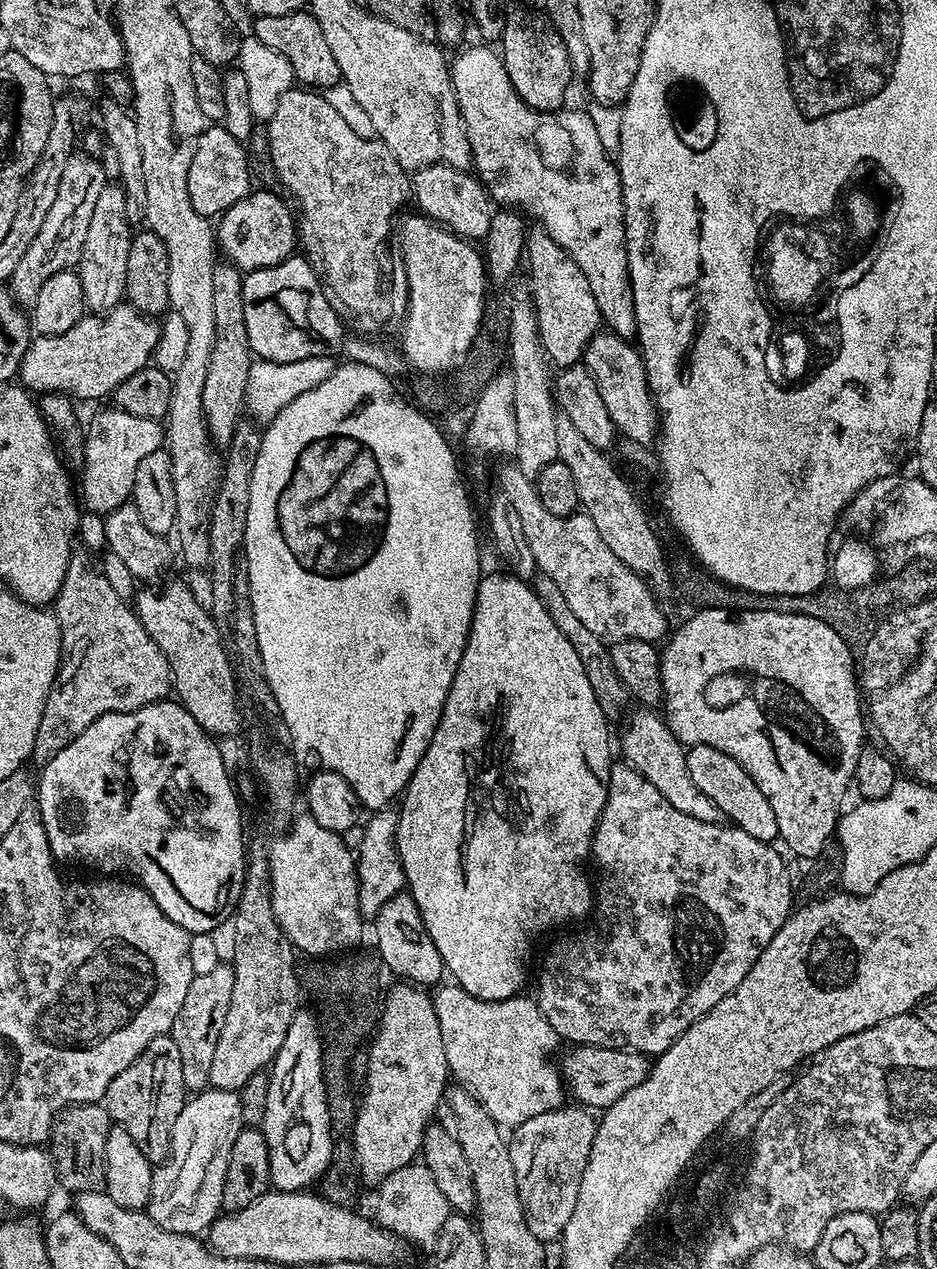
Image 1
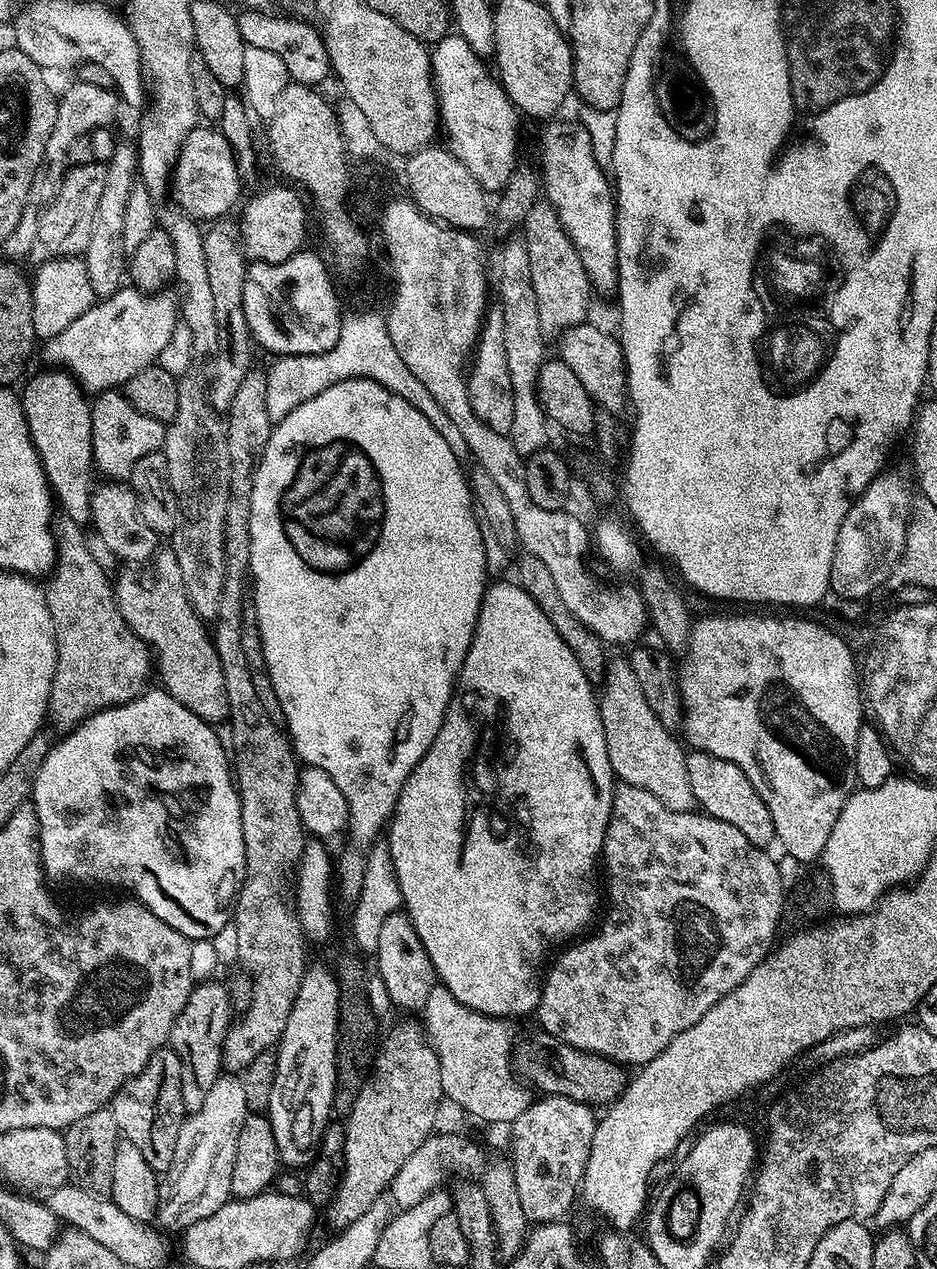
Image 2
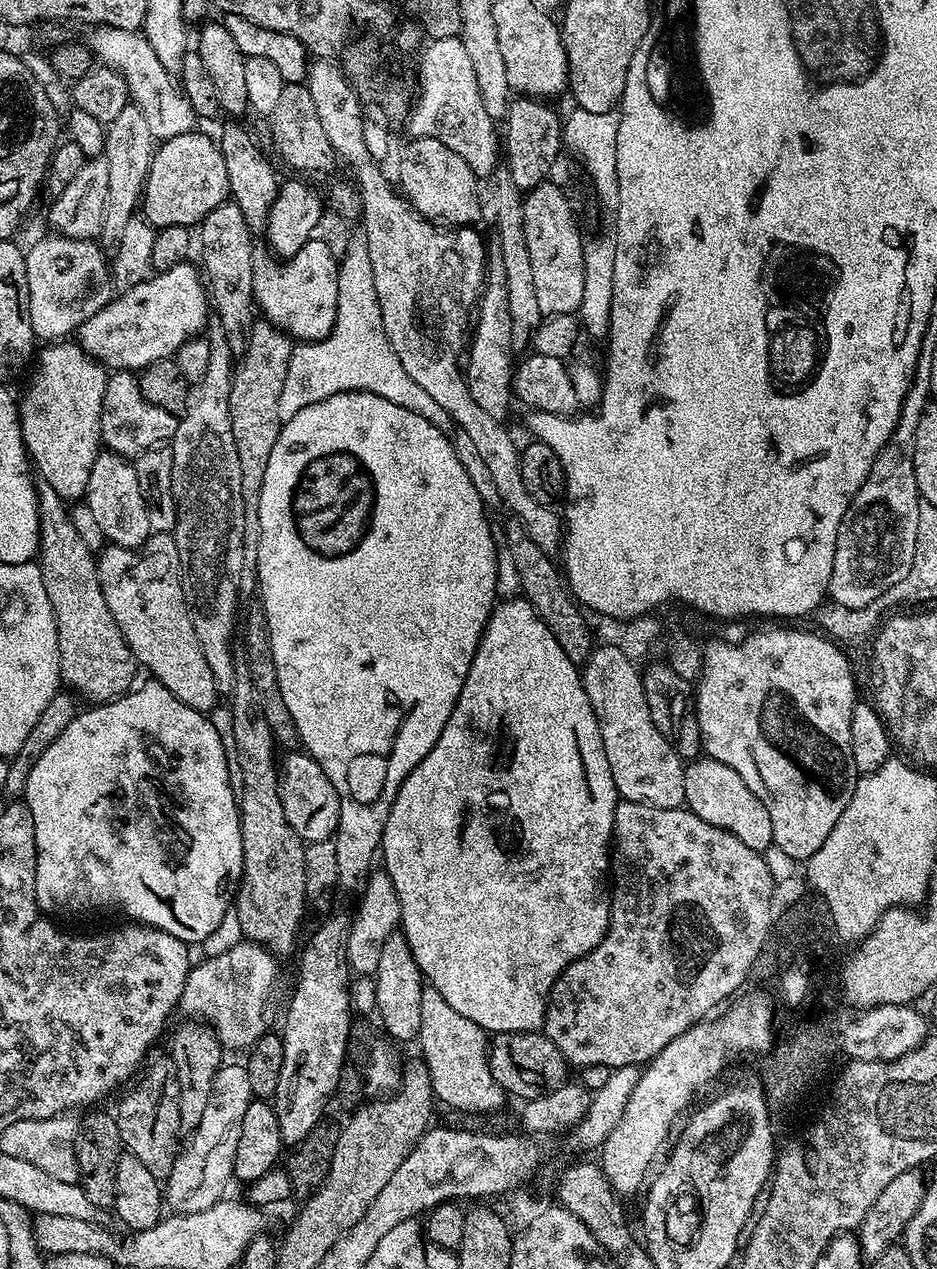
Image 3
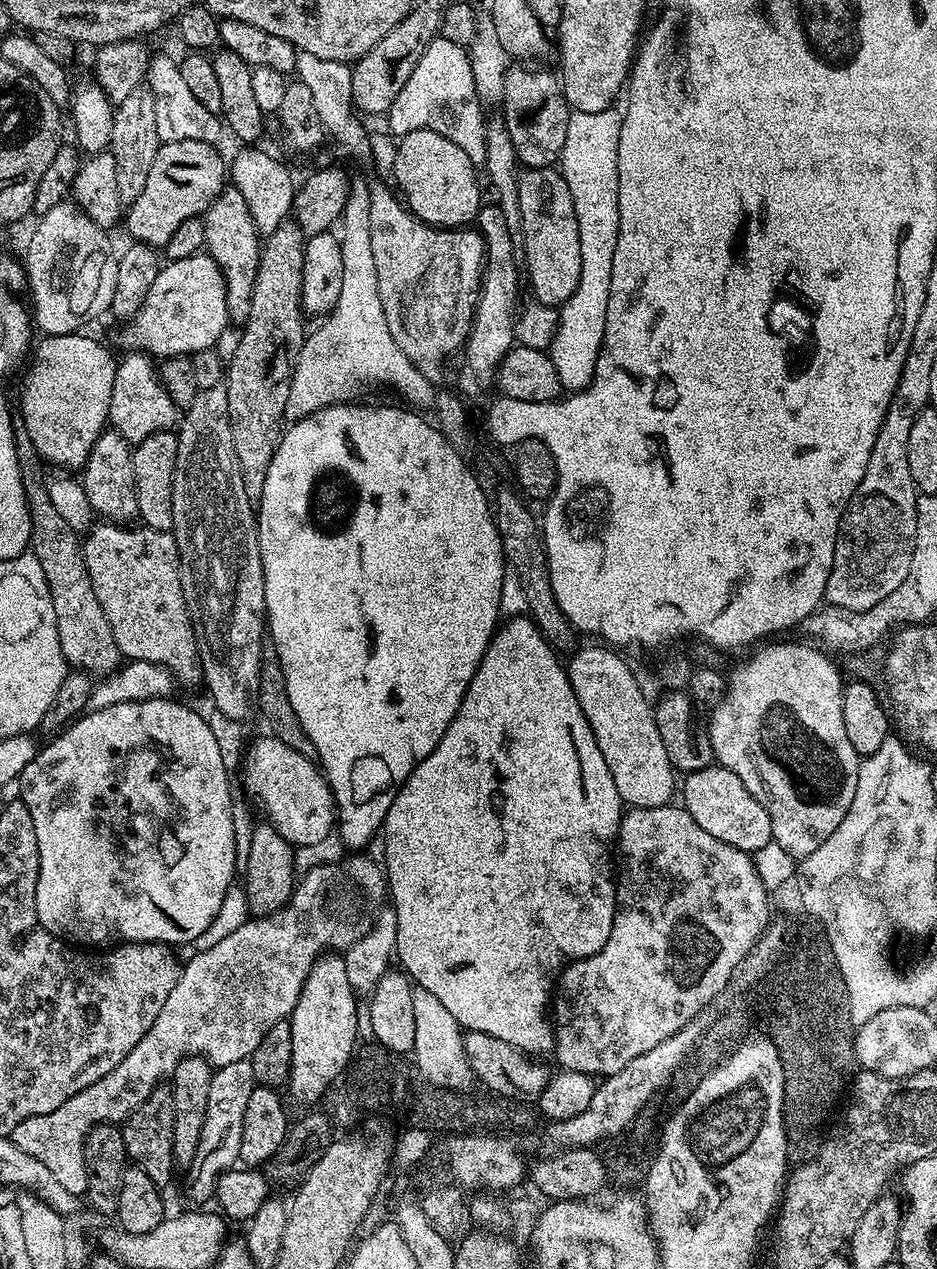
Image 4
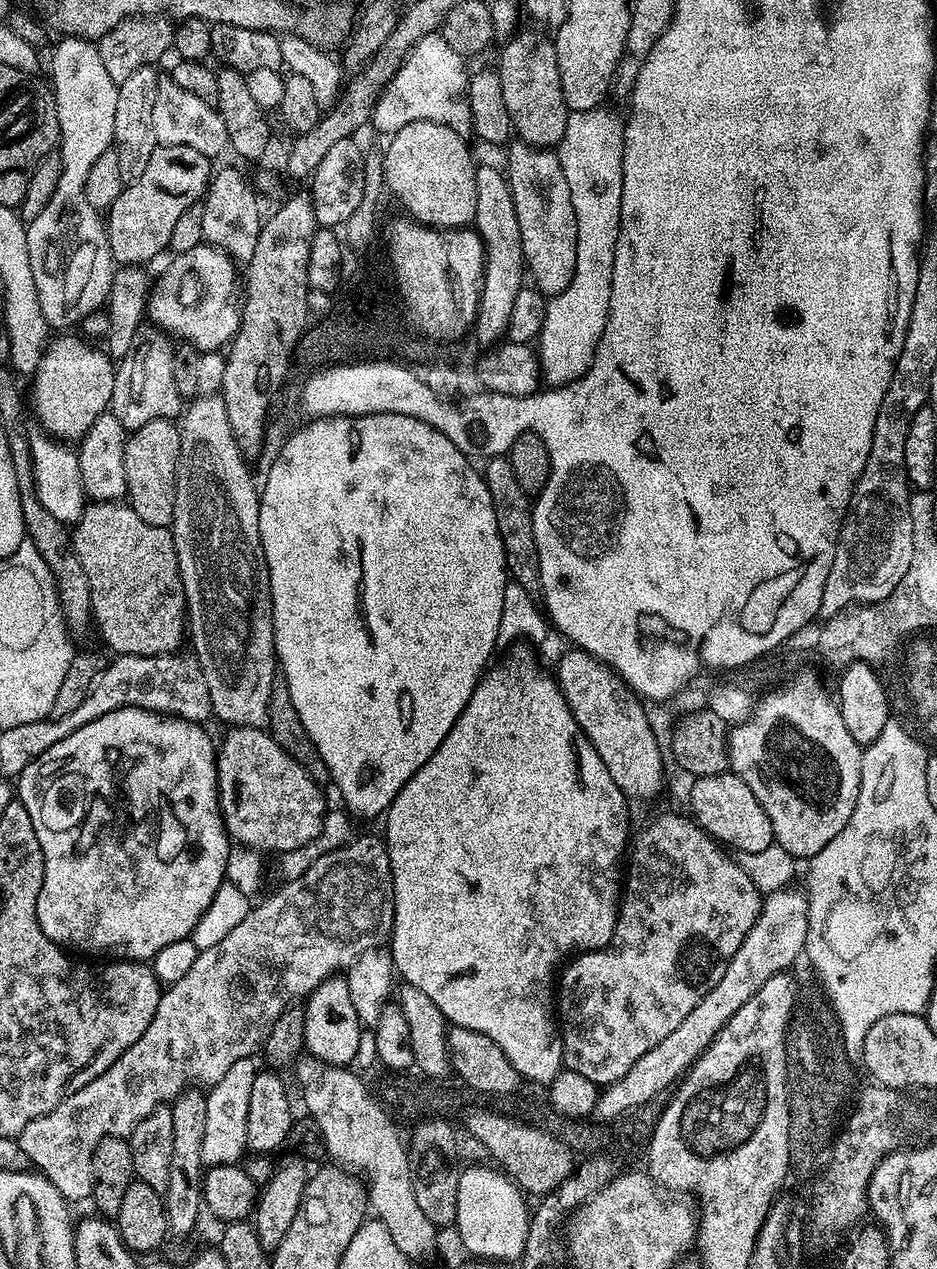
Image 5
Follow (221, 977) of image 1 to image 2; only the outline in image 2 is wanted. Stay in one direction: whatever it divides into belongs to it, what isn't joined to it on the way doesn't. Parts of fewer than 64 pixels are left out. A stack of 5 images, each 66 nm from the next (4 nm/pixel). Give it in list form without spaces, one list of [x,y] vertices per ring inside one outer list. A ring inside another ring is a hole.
[[[200,982],[195,985],[174,1026],[168,1035],[170,1047],[182,1062],[182,1102],[185,1113],[197,1112],[210,1095],[214,1082],[222,1074],[224,1061],[224,1035],[228,1033],[230,1019],[228,992],[216,982]]]

